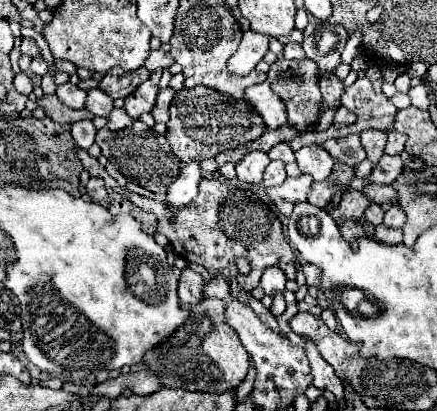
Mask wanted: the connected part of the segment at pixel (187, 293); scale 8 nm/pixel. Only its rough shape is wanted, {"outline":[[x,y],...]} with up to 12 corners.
{"outline":[[190,267],[182,271],[178,295],[182,303],[204,299],[204,279]]}

